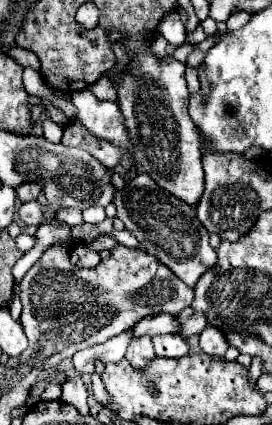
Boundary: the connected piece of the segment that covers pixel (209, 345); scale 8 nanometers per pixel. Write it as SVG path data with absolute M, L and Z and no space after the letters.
M206 325L206 329L200 333L200 347L210 357L224 357L226 349L230 347L224 339L224 333L218 327Z

